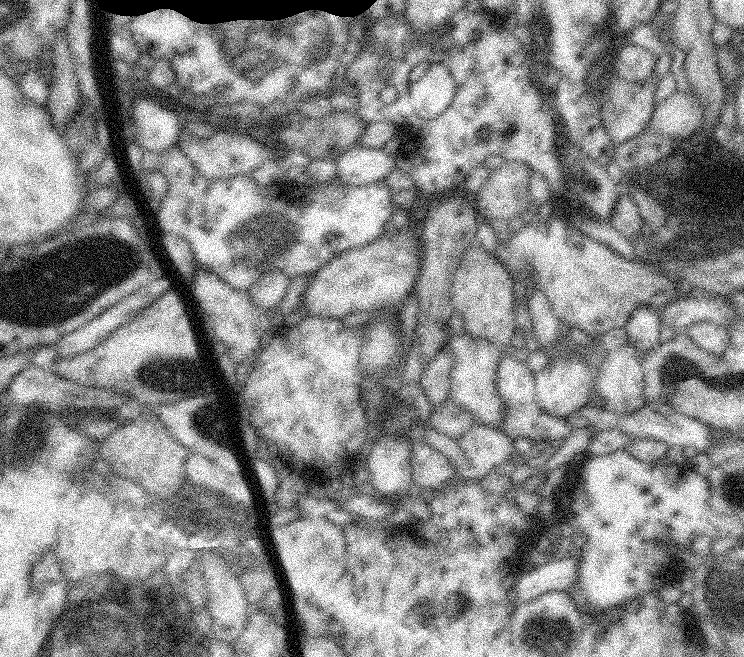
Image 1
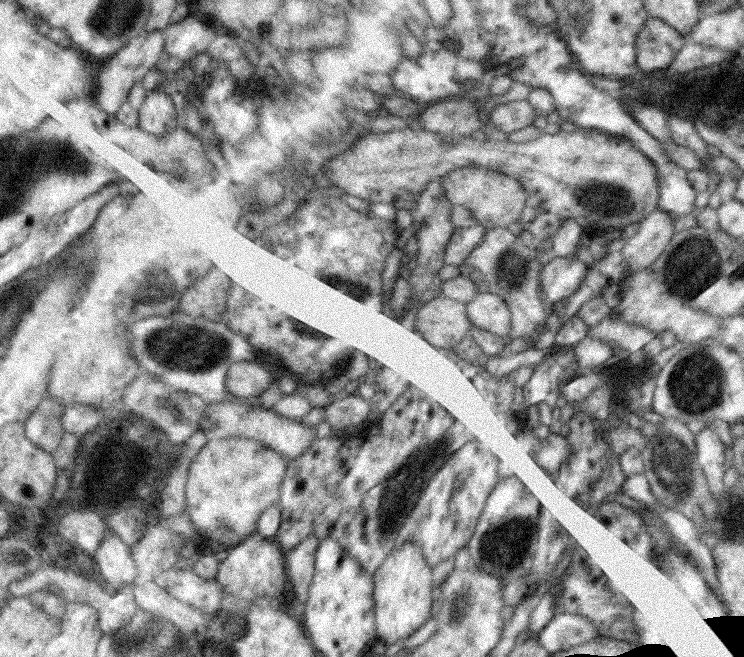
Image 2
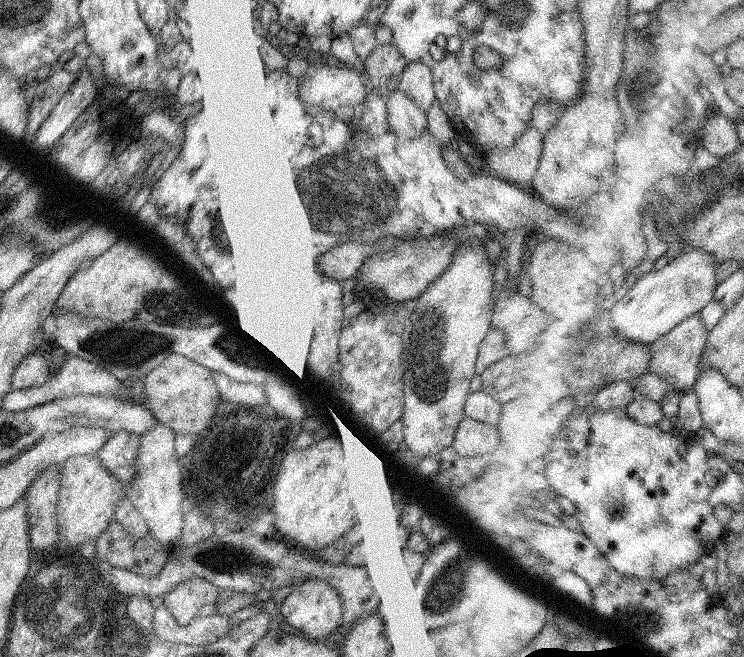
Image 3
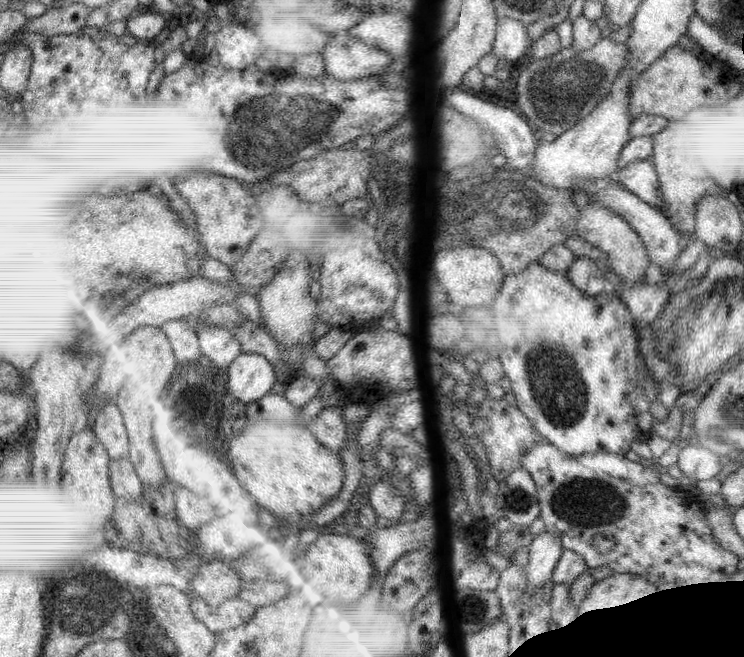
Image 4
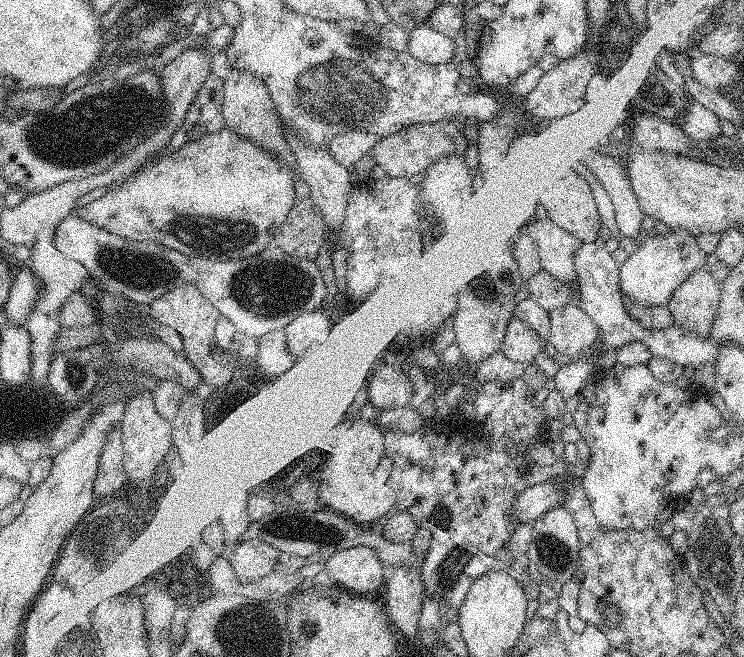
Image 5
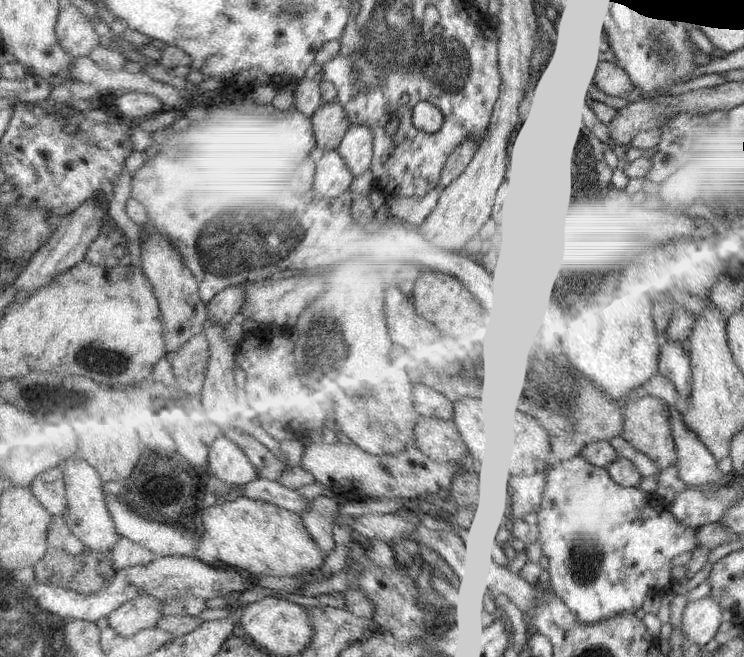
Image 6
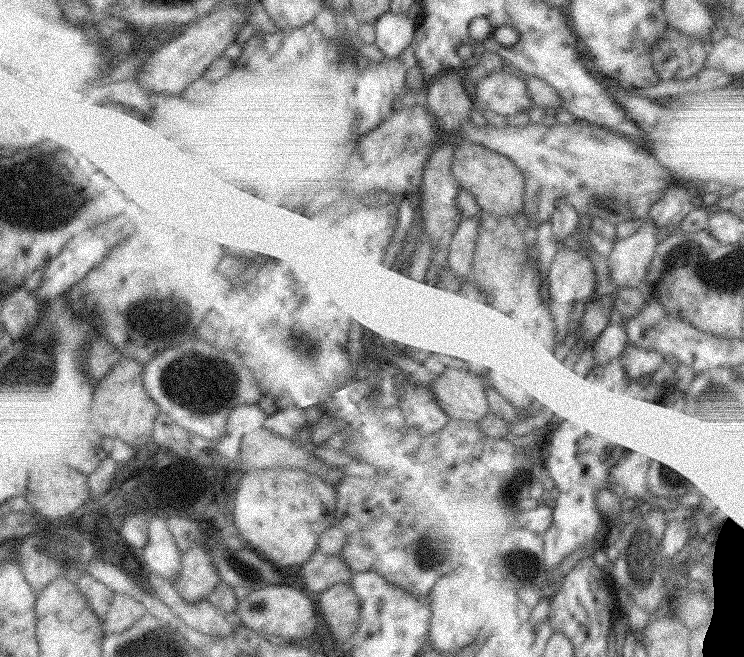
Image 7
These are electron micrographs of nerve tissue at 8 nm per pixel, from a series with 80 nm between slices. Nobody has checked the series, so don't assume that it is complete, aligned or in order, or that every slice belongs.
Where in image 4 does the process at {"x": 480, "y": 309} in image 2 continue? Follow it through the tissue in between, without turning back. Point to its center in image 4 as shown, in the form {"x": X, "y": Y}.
{"x": 468, "y": 273}

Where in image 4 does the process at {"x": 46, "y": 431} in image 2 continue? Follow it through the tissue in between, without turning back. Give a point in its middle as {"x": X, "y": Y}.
{"x": 110, "y": 429}

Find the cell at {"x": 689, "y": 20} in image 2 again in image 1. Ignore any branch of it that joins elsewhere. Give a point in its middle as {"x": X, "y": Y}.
{"x": 629, "y": 63}

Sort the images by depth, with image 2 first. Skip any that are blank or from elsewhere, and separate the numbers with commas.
2, 7, 1, 5, 3, 6, 4

